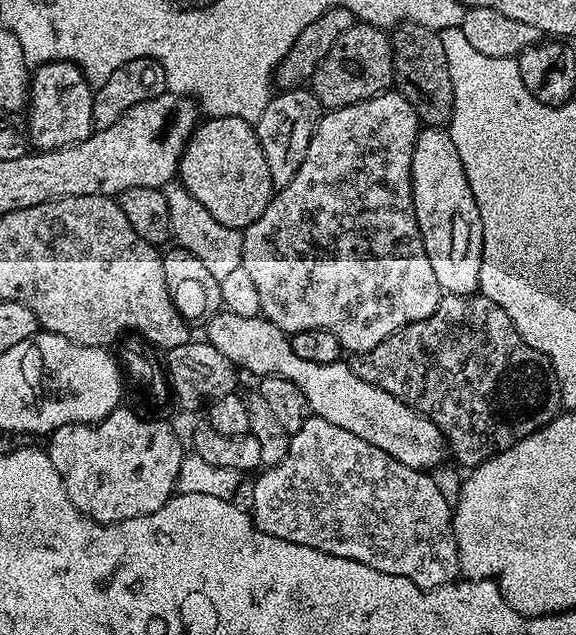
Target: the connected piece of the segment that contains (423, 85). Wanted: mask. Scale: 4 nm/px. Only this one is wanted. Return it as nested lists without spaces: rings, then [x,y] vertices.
[[[404,21],[391,30],[390,40],[395,92],[401,93],[408,100],[425,126],[447,126],[454,111],[455,85],[451,82],[450,67],[447,66],[439,32],[430,27],[422,27],[422,23]]]

